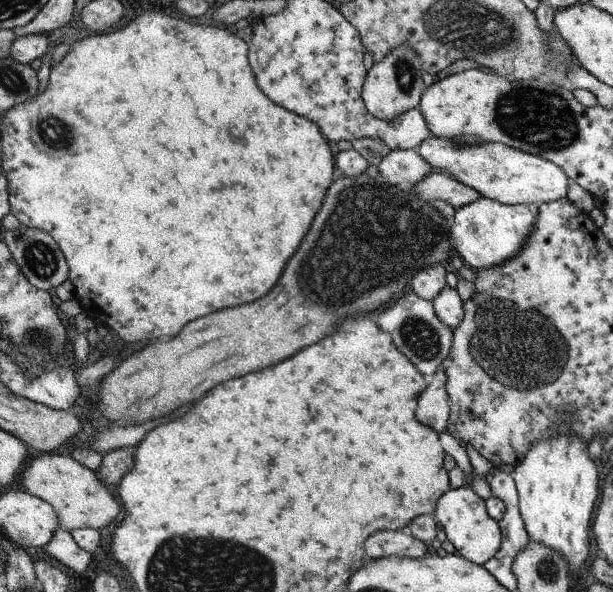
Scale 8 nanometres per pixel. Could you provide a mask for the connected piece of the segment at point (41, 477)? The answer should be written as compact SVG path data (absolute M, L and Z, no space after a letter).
M43 452L42 455L28 458L20 476L27 492L53 504L60 526L69 532L80 528L100 531L112 521L116 521L120 513L118 501L96 479L94 470L80 464L78 458L72 458L69 453L61 455L56 452Z

